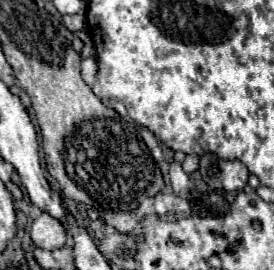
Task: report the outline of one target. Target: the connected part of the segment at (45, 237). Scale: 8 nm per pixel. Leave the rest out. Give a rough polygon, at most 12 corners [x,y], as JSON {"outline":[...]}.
{"outline":[[42,212],[30,236],[38,248],[54,250],[66,244],[68,230]]}

